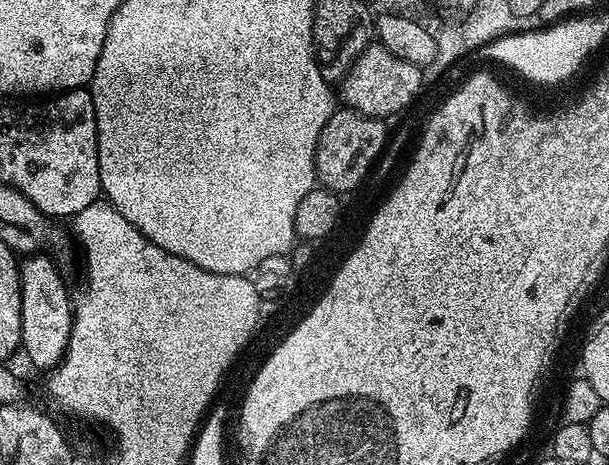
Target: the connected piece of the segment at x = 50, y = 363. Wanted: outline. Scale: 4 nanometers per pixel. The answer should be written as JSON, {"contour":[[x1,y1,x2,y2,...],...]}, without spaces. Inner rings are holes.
{"contour":[[37,252,27,255,19,263,20,268,20,345,25,354,38,369,51,372,64,358,64,349,70,342,74,298,68,295,68,286,60,270,51,262,51,257]]}

